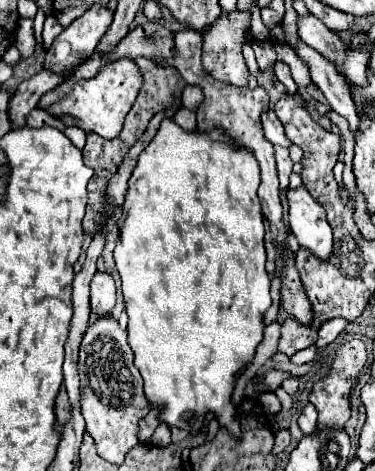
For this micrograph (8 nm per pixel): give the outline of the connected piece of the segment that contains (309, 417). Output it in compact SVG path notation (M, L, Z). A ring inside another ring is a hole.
M307 405L299 415L299 427L305 435L311 435L317 429L317 409L313 405Z

